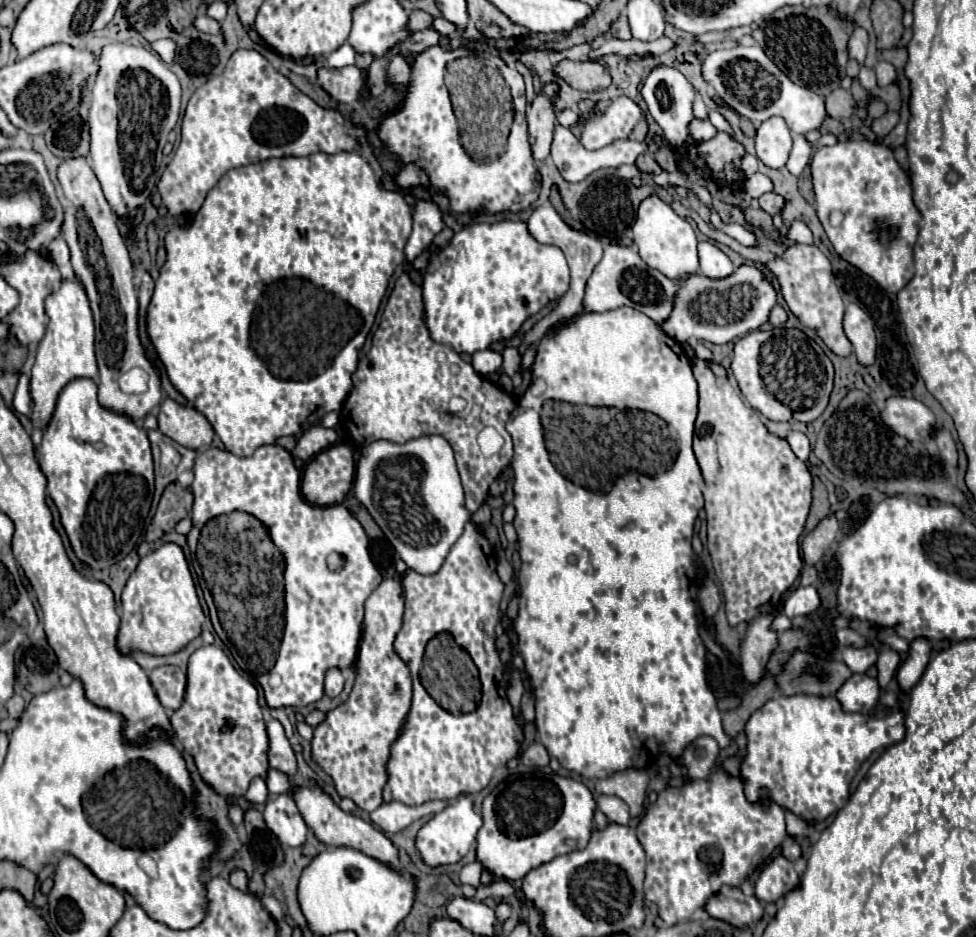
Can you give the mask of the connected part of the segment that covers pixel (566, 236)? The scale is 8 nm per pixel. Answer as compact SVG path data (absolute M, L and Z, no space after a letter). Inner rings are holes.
M542 205L542 207L534 209L534 213L532 213L530 219L528 219L528 231L530 231L530 235L532 235L538 243L556 245L556 247L560 247L560 249L564 251L564 255L566 255L566 259L568 259L568 267L570 267L570 289L568 289L568 293L560 299L558 307L541 319L523 336L522 343L518 348L521 356L530 345L538 344L544 333L552 326L552 323L562 321L562 319L566 319L566 317L572 317L576 311L580 311L582 299L584 299L586 281L588 281L588 277L590 277L594 265L602 259L602 243L600 243L594 235L588 235L588 233L584 233L584 231L572 229L570 225L566 225L566 223L562 221L562 217L558 215L558 211L556 211L552 205Z

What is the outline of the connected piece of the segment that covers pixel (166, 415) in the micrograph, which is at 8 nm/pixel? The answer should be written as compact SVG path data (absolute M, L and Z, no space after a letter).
M166 399L158 413L160 431L174 439L176 443L188 449L200 449L212 443L214 429L204 415L200 415L194 407L178 405L172 399Z

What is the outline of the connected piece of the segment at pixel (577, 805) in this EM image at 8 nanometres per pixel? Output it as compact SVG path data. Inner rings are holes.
M542 771L510 775L506 781L498 783L482 801L480 807L482 829L478 831L476 837L476 861L480 861L480 865L486 871L490 871L496 879L520 881L530 869L536 869L538 865L544 865L554 857L574 849L566 841L574 841L576 847L586 847L594 827L592 823L594 811L596 811L596 799L580 781L560 777L556 773L546 775Z

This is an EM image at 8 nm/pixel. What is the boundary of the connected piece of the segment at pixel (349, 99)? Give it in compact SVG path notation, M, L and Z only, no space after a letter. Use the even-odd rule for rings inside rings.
M340 67L340 69L318 69L316 83L338 103L352 105L360 97L360 89L364 85L364 75L358 67Z

